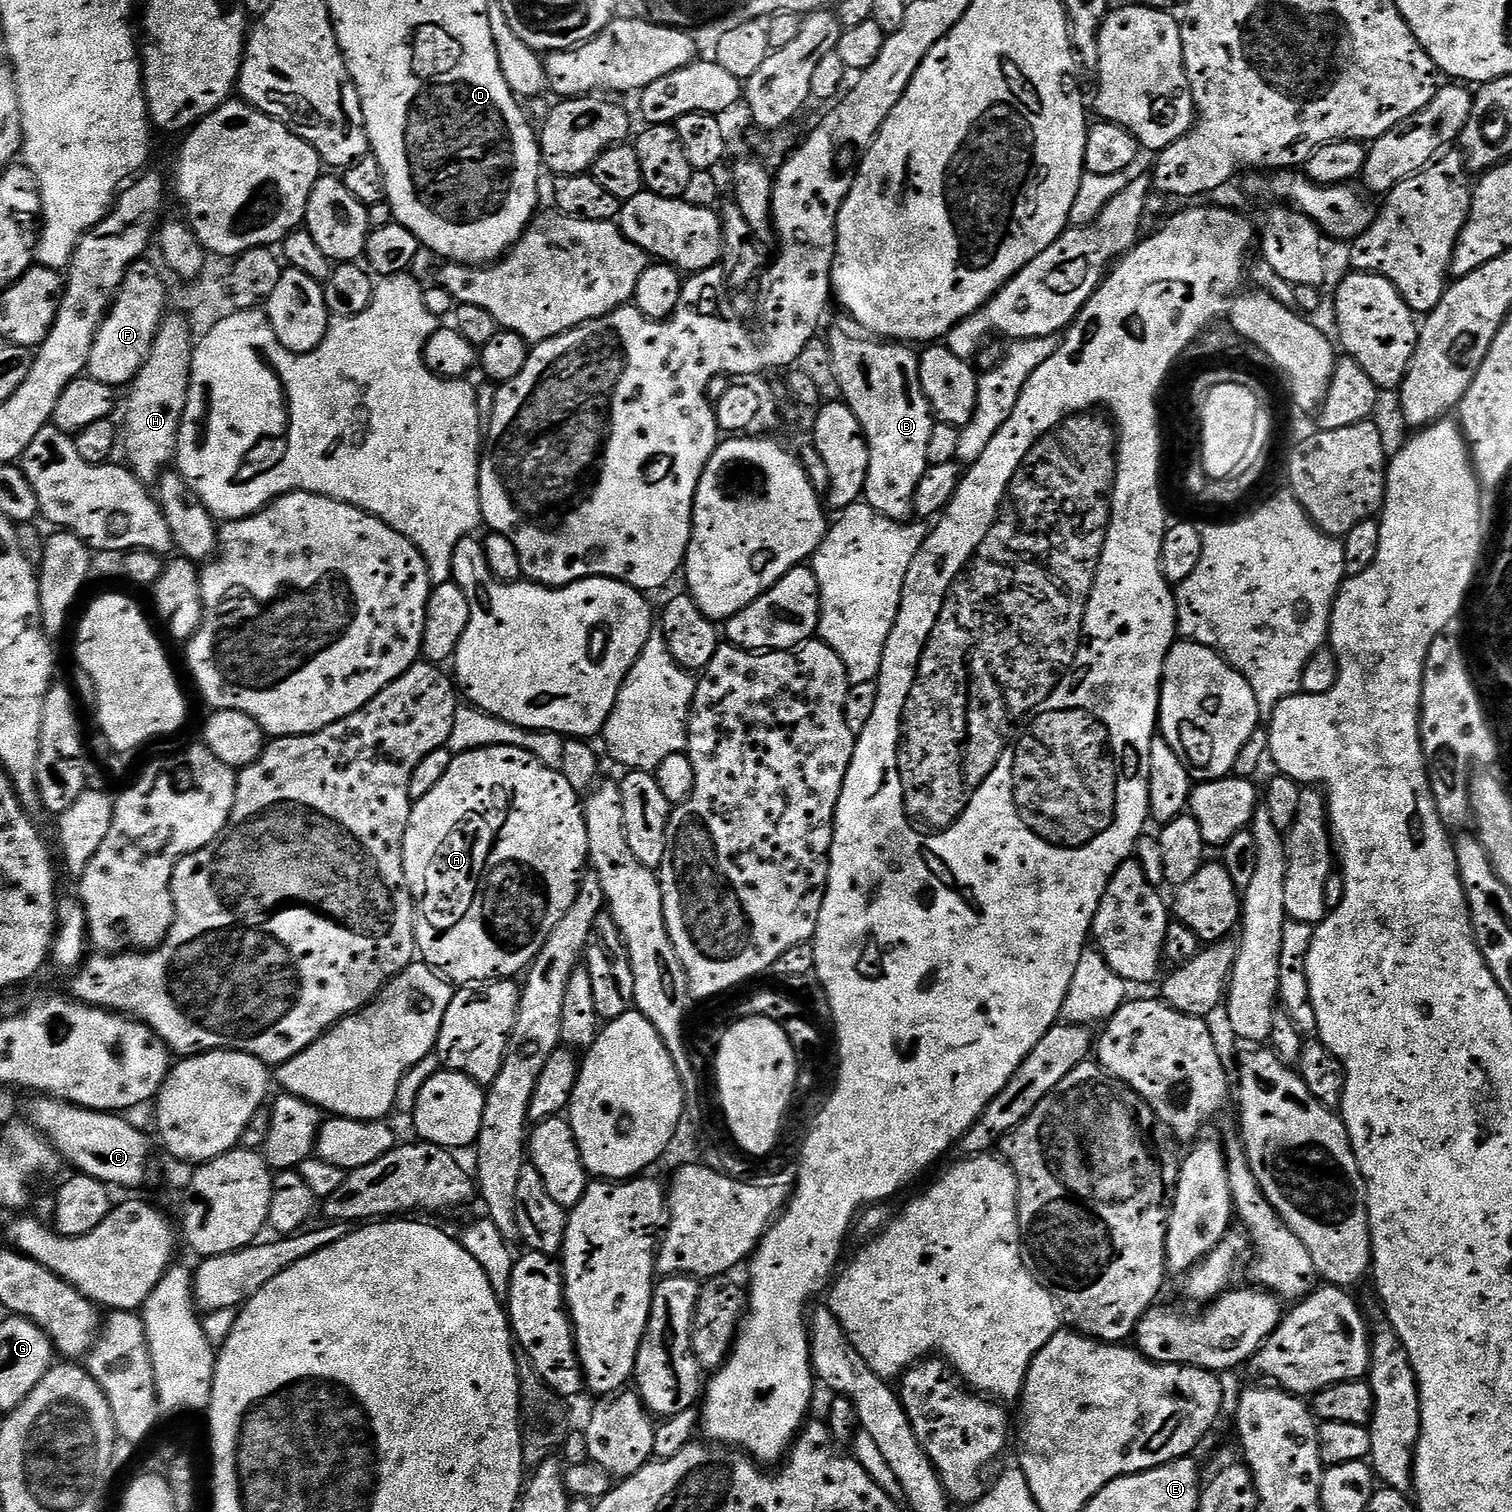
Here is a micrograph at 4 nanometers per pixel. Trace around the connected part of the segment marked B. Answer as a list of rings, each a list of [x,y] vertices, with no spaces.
[[[836,332],[826,340],[832,351],[833,372],[841,388],[843,403],[852,407],[868,440],[870,470],[866,474],[863,499],[878,514],[891,520],[908,522],[914,516],[912,503],[914,494],[918,490],[918,482],[922,482],[922,478],[930,472],[928,451],[934,427],[934,413],[922,390],[919,355],[904,342],[881,342],[876,338],[864,339],[868,340],[859,340],[856,336]]]

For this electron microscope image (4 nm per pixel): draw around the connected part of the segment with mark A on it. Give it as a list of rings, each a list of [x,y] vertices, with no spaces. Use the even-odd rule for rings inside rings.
[[[498,744],[495,748],[473,748],[470,752],[461,752],[453,755],[450,770],[446,770],[445,776],[438,781],[438,786],[434,786],[430,794],[413,803],[402,846],[402,862],[408,889],[416,902],[416,910],[423,924],[416,930],[416,946],[423,963],[436,969],[445,980],[456,986],[475,986],[489,980],[519,977],[536,959],[546,938],[550,938],[550,930],[554,930],[554,926],[562,922],[562,914],[566,914],[566,910],[574,906],[574,898],[580,889],[580,877],[589,863],[588,835],[581,797],[563,772],[547,768],[537,756],[524,748]]]

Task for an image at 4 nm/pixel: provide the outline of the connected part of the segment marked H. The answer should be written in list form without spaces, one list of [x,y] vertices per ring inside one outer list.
[[[165,315],[146,362],[127,389],[128,409],[124,412],[124,428],[122,424],[122,452],[124,448],[128,455],[127,467],[139,480],[159,481],[160,473],[173,463],[180,419],[184,417],[188,401],[193,351],[191,319],[187,315]]]

